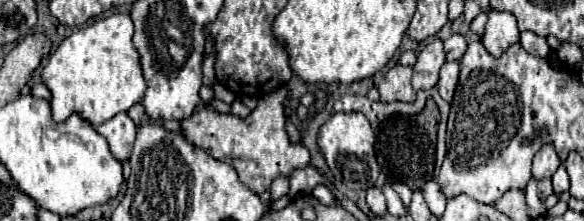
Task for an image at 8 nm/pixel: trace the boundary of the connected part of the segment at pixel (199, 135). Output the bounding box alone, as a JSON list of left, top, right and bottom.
[180,86,310,194]

